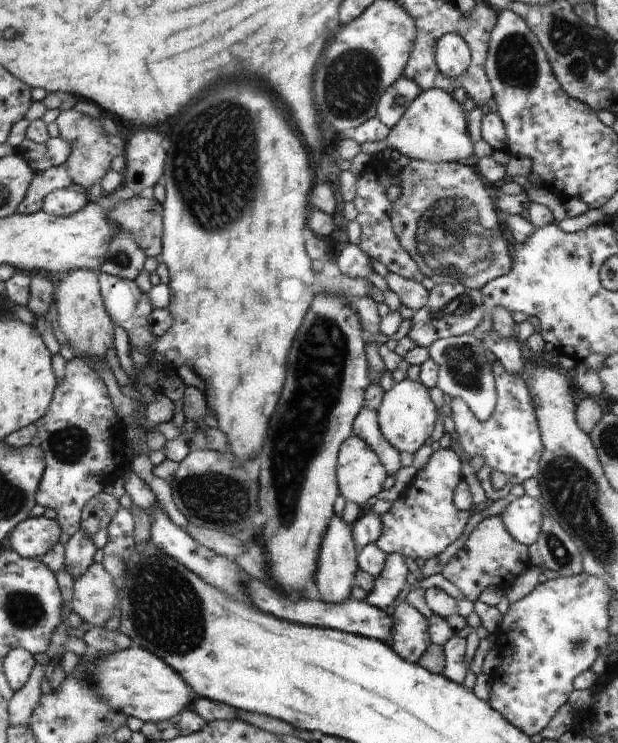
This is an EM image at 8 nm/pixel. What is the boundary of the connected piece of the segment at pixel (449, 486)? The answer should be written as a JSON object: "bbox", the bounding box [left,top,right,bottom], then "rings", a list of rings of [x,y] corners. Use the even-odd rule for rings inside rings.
{"bbox":[375,447,472,561],"rings":[[[450,447],[434,451],[428,464],[416,472],[404,496],[392,501],[392,508],[381,517],[383,536],[375,542],[376,546],[386,555],[398,552],[406,558],[427,561],[456,542],[464,534],[472,514],[472,511],[460,511],[454,506],[454,491],[463,479],[461,468],[460,457]]]}

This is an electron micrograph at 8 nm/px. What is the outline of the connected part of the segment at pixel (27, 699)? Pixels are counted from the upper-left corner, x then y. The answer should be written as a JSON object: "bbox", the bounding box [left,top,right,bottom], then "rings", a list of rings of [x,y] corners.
{"bbox":[11,664,47,726],"rings":[[[38,664],[34,668],[30,682],[21,688],[11,702],[11,726],[28,726],[31,724],[34,711],[40,706],[42,700],[42,680],[44,680],[44,668],[47,664]]]}

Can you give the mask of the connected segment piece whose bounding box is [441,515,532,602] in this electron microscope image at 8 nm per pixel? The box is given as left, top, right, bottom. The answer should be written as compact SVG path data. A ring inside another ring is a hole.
M496 515L484 518L478 523L464 546L454 558L450 558L450 562L441 573L448 582L460 588L464 598L474 602L486 586L508 588L514 582L514 578L526 572L530 566L532 562L528 557L528 548L512 538L510 531L504 526L503 518Z

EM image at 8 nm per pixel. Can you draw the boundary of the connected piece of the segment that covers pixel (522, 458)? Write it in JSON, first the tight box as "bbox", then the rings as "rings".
{"bbox":[451,360,544,500],"rings":[[[495,360],[490,364],[492,376],[495,378],[497,403],[492,416],[486,422],[480,422],[475,413],[460,398],[451,400],[452,420],[455,432],[458,432],[460,444],[468,456],[480,456],[484,466],[476,471],[476,476],[484,488],[488,500],[500,500],[500,490],[492,485],[492,472],[502,472],[510,484],[522,484],[525,480],[539,476],[540,461],[544,450],[542,431],[539,427],[538,416],[535,413],[525,380],[516,375],[508,374],[501,362]]]}

